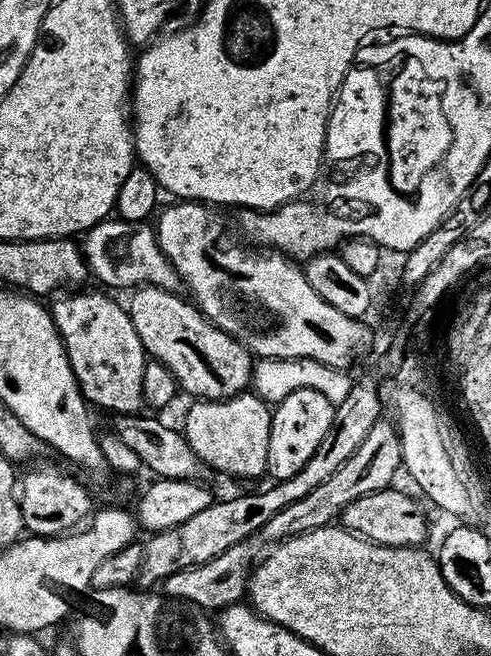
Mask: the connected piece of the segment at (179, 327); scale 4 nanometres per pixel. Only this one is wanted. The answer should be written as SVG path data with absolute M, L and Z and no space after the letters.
M149 286L137 287L129 296L132 297L126 300L128 316L134 322L134 330L138 330L145 353L155 363L166 365L177 385L192 398L229 400L251 385L252 353L211 324L195 303L184 301L175 292Z

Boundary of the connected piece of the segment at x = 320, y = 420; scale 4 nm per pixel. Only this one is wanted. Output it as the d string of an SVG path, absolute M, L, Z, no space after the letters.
M312 389L294 390L285 400L275 405L272 414L272 429L270 430L270 446L268 447L268 471L273 481L290 479L298 474L306 462L319 448L330 430L334 406L326 395Z

